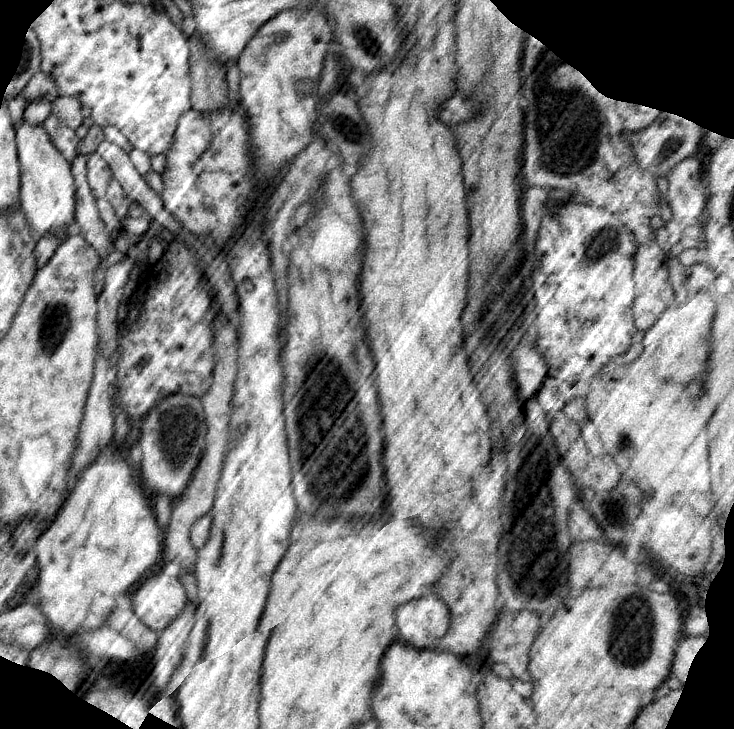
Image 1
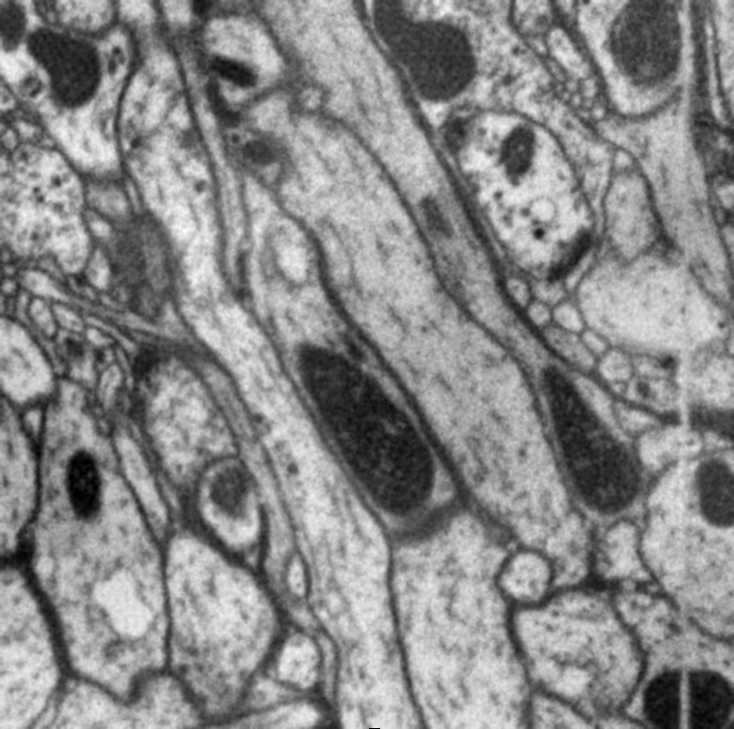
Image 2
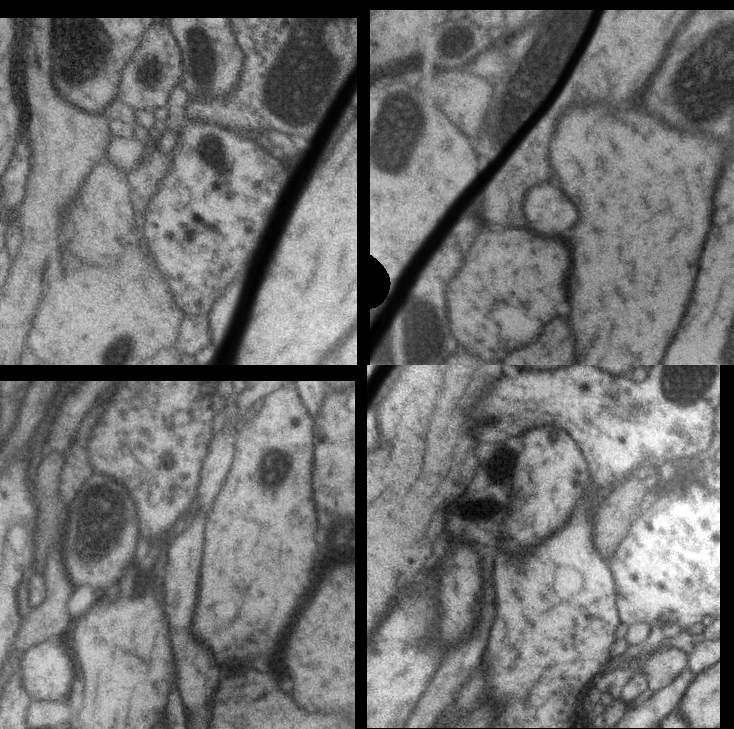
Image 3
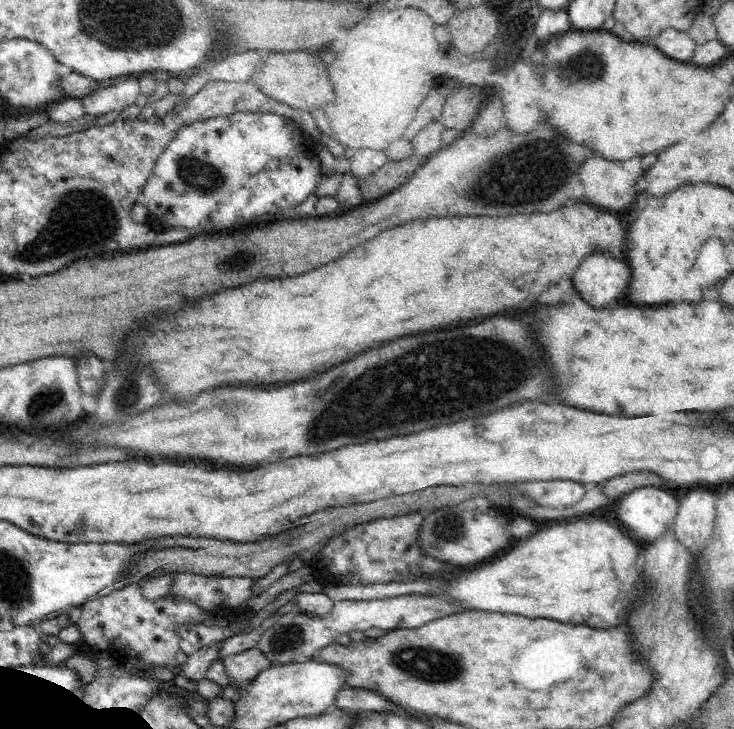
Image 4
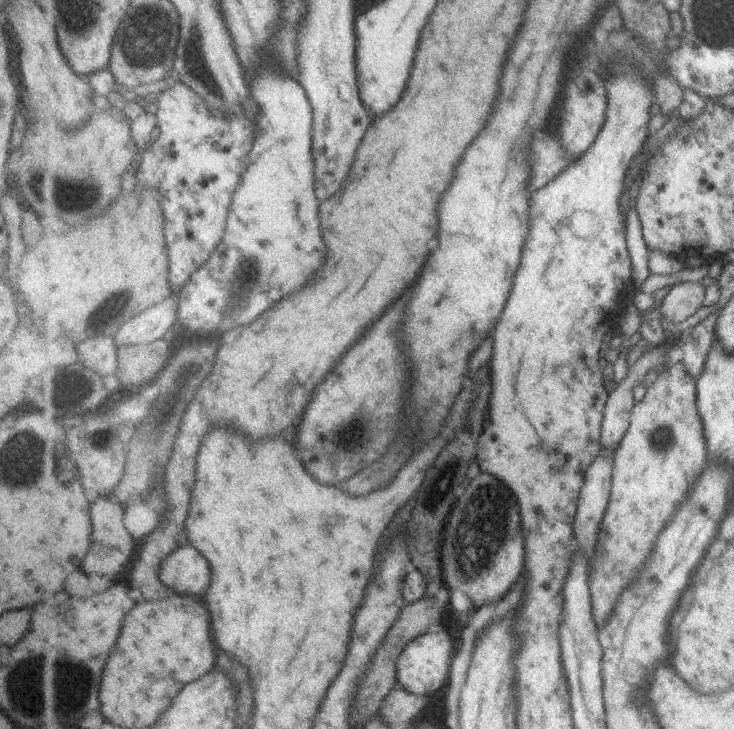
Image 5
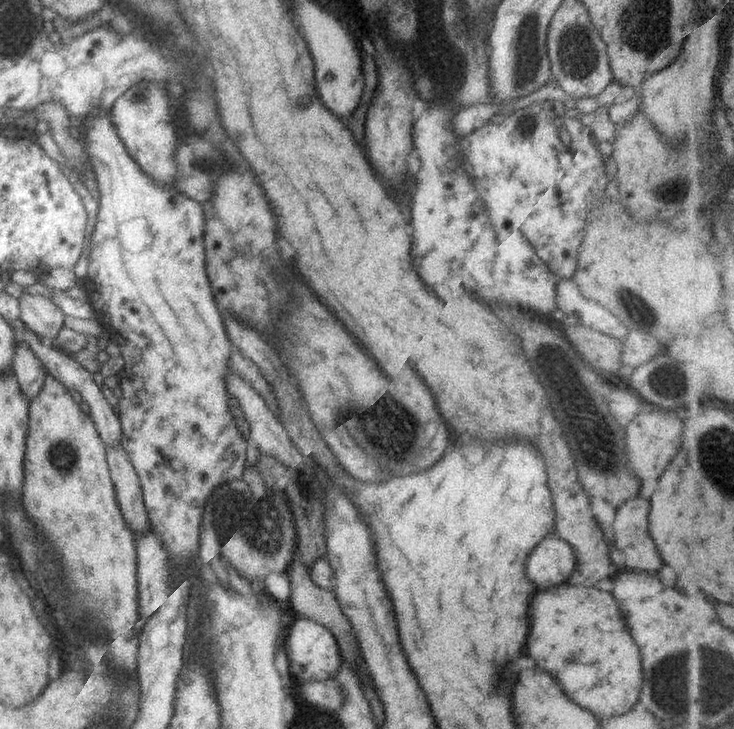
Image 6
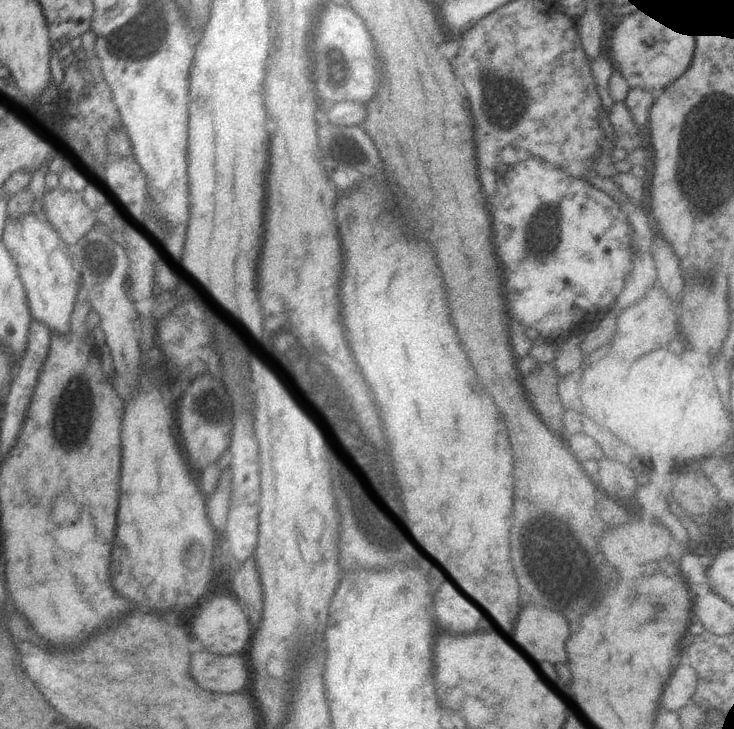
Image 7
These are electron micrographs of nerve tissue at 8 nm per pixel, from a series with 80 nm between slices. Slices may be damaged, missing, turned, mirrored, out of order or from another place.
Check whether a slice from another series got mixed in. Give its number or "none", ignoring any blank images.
none

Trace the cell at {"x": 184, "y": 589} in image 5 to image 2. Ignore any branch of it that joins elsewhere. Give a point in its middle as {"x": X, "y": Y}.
{"x": 526, "y": 579}

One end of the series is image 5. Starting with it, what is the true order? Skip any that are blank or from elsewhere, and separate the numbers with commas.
5, 6, 3, 1, 2, 4, 7

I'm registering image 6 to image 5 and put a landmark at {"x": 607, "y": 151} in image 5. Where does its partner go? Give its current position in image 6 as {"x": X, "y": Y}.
{"x": 117, "y": 161}

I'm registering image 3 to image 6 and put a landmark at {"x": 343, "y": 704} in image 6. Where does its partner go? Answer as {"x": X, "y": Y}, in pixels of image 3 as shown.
{"x": 14, "y": 726}

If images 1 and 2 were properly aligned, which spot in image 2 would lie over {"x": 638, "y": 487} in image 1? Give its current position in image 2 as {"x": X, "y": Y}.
{"x": 659, "y": 356}

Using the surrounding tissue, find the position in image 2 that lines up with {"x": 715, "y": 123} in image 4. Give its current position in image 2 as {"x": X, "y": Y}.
{"x": 704, "y": 643}

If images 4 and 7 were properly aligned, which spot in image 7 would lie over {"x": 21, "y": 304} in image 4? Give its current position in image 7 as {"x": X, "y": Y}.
{"x": 425, "y": 39}

